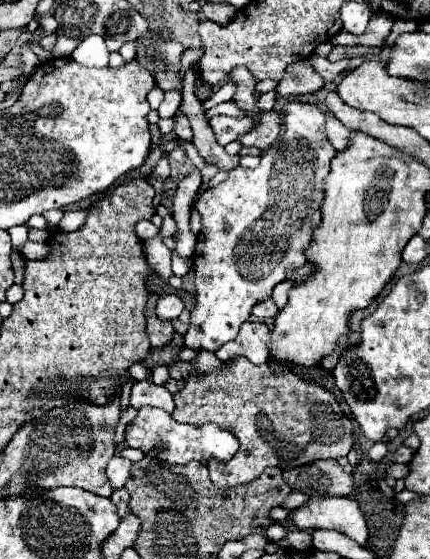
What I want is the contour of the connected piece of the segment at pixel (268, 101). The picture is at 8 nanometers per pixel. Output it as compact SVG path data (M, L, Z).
M274 91L261 95L256 104L258 111L265 112L272 110L275 105L276 99L277 98Z

